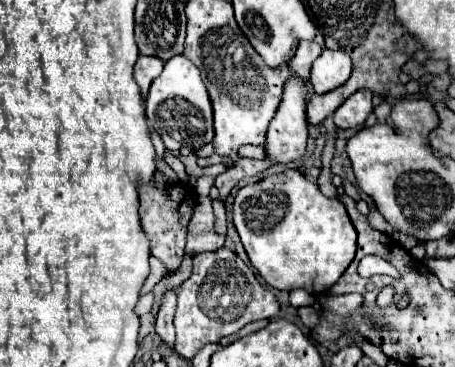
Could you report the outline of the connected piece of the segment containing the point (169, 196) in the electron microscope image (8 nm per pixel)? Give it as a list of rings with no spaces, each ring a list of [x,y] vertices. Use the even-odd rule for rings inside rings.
[[[153,180],[147,184],[139,184],[139,220],[141,228],[149,238],[151,256],[159,258],[167,268],[167,274],[175,274],[181,266],[185,252],[185,234],[187,224],[193,216],[193,208],[197,204],[197,192],[187,182],[169,182],[165,188],[159,188]]]

